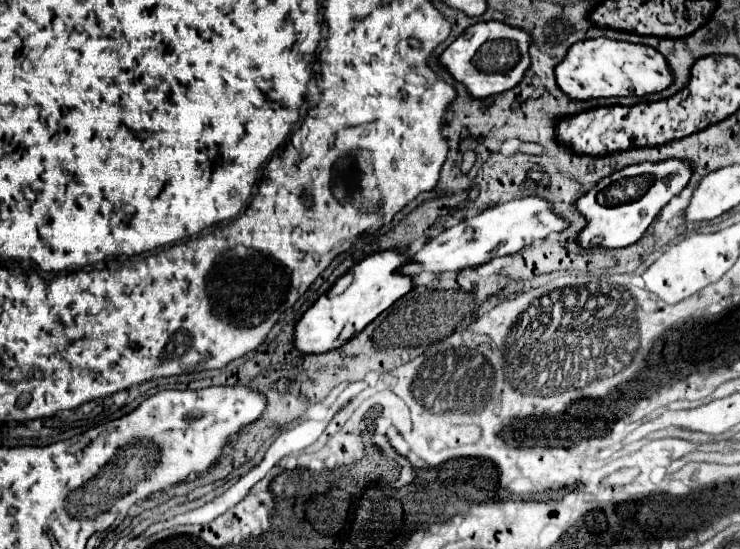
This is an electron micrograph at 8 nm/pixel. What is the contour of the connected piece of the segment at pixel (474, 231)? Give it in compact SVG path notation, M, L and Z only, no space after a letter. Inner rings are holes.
M526 196L520 200L496 204L474 218L466 218L458 226L452 226L444 230L440 236L432 238L416 256L412 262L402 266L402 274L420 274L424 270L428 272L460 272L464 268L480 266L492 258L514 254L526 246L530 246L534 240L546 238L550 232L562 232L568 226L568 222L554 214L554 208L546 198L538 196Z

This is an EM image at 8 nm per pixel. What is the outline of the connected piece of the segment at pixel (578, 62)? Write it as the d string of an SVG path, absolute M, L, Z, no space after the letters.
M594 38L594 40L582 40L574 44L566 58L556 66L556 82L562 88L564 94L568 94L574 100L592 100L592 98L608 98L608 96L646 96L656 94L670 86L674 76L670 74L670 68L666 66L666 58L654 50L652 46L644 44L632 44L632 42L620 42L610 38Z

